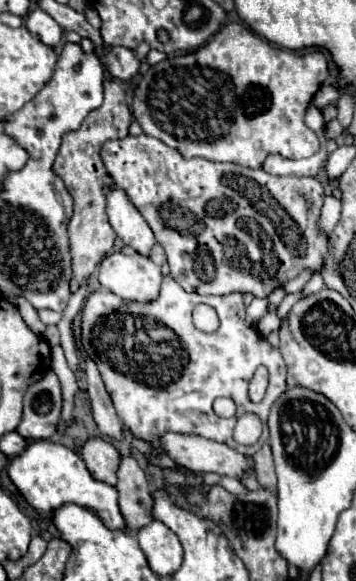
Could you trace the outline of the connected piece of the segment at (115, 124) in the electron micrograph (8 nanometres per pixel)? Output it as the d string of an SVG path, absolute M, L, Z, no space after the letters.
M105 81L105 101L99 109L91 111L81 127L77 131L71 131L63 135L61 149L57 153L57 159L53 163L55 173L65 181L73 201L75 211L69 221L69 241L71 241L71 257L73 257L73 281L71 291L77 291L81 281L89 277L103 261L103 257L113 251L115 243L115 231L111 229L111 223L107 221L107 191L115 187L111 175L107 173L103 161L101 161L101 147L105 141L111 139L123 139L129 135L129 125L133 121L133 115L125 101L125 91L115 81Z

